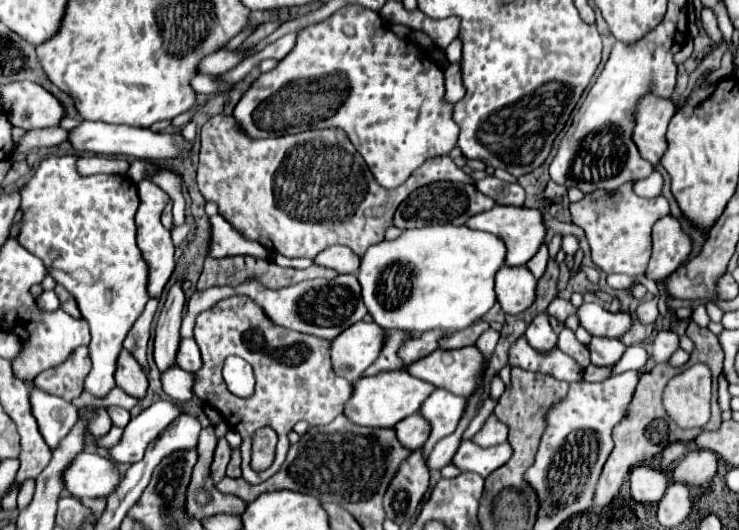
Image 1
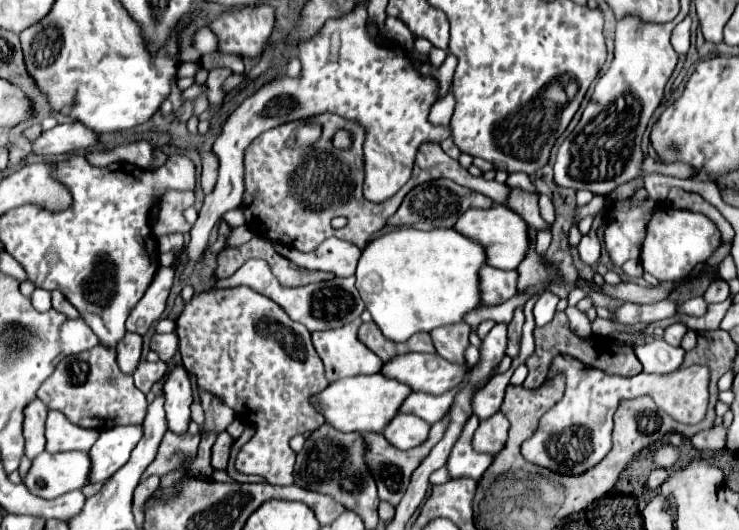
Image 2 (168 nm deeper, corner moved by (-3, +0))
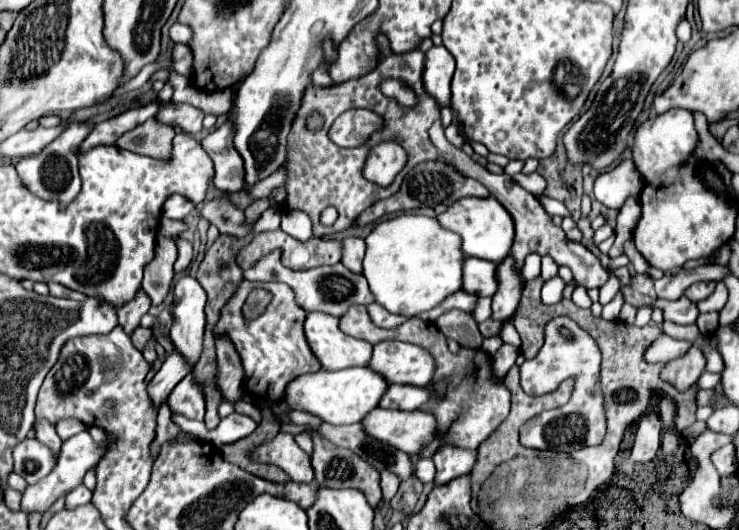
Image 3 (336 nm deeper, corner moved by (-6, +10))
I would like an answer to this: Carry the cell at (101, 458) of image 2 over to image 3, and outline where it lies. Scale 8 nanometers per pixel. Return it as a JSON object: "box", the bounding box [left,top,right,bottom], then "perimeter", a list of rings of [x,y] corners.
{"box":[22,432,110,514],"perimeter":[[[80,432],[80,434],[74,434],[68,440],[64,440],[62,452],[60,452],[60,458],[58,458],[58,464],[52,468],[50,476],[42,478],[38,484],[28,486],[24,490],[24,496],[22,496],[22,512],[26,512],[26,514],[30,514],[30,512],[42,512],[44,514],[62,494],[70,492],[72,488],[76,488],[78,484],[82,484],[82,478],[84,478],[86,470],[98,464],[98,460],[104,456],[104,450],[108,448],[108,444],[110,444],[110,438],[104,440],[102,446],[96,446],[88,432]]]}

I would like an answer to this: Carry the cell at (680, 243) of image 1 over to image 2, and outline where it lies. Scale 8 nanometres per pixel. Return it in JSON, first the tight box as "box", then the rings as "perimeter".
{"box":[641,208,721,280],"perimeter":[[[661,208],[657,210],[657,214],[653,214],[653,220],[647,226],[647,238],[641,250],[641,264],[643,270],[657,280],[679,280],[687,276],[697,264],[705,262],[719,246],[719,242],[721,234],[707,216],[689,210]]]}

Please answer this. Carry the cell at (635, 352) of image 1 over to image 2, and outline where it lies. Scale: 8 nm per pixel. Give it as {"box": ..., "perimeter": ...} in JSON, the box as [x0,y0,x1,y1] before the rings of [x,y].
{"box":[633,338,685,374],"perimeter":[[[661,338],[635,346],[633,350],[635,350],[635,356],[639,358],[639,362],[643,364],[643,370],[653,372],[653,374],[673,372],[685,356],[683,348],[673,348]]]}

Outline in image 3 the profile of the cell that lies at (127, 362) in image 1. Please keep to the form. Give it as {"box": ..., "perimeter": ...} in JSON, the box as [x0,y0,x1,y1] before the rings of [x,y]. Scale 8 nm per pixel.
{"box":[118,288,152,334],"perimeter":[[[140,288],[138,294],[118,310],[118,322],[122,324],[126,334],[130,334],[140,324],[140,318],[148,312],[150,304],[152,304],[150,296]]]}

